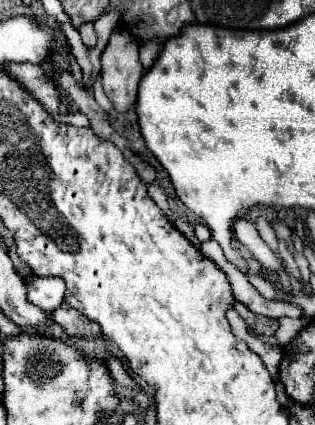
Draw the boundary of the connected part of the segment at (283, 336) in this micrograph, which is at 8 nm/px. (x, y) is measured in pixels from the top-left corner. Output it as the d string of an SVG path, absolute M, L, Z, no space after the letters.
M278 319L278 323L280 323L280 327L276 331L276 339L280 345L288 345L294 339L294 335L298 333L298 321L296 319Z

